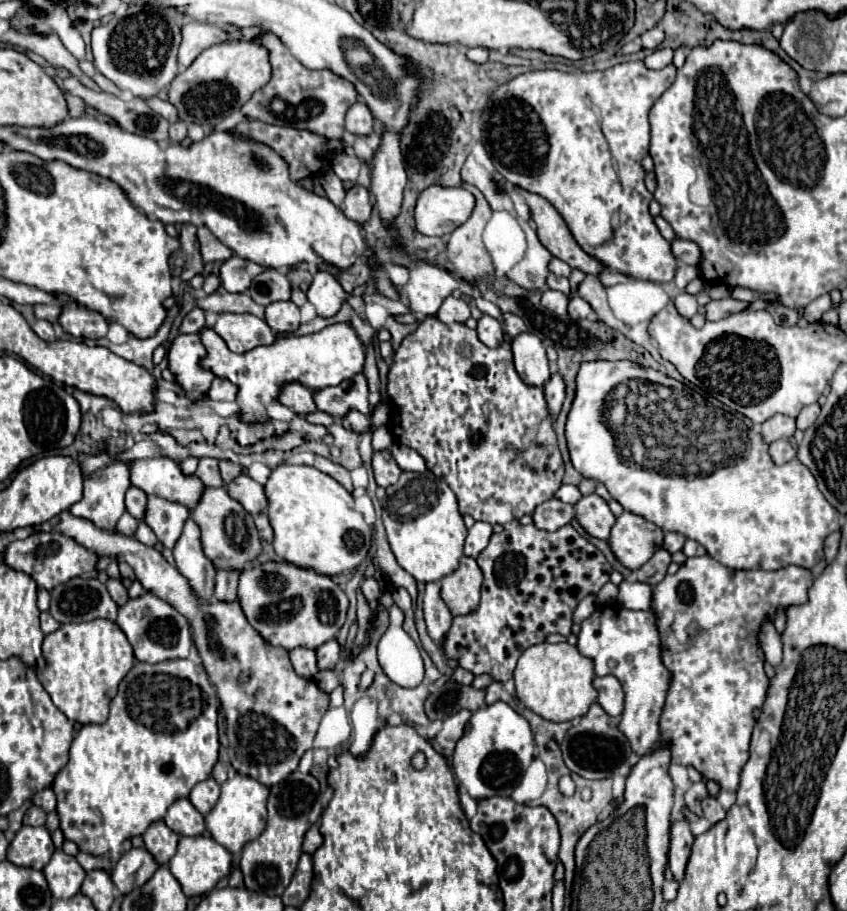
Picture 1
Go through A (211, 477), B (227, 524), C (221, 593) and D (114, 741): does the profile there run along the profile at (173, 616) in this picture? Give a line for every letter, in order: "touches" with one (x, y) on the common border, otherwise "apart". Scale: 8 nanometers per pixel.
A: apart
B: apart
C: apart
D: touches (162, 661)

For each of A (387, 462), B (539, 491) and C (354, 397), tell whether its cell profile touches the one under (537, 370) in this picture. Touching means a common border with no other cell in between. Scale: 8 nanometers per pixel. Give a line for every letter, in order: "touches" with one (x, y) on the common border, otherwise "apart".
A: apart
B: touches (518, 373)
C: apart

